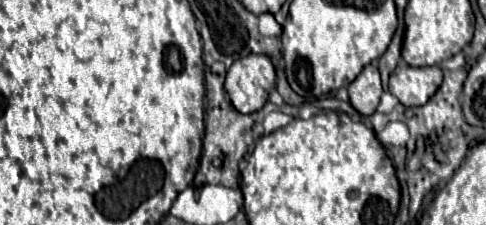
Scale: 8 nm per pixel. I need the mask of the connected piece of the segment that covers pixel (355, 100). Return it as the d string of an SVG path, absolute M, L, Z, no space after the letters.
M366 65L362 73L348 85L348 95L352 107L362 115L372 115L378 107L380 95L382 95L382 83L380 73L376 65Z

